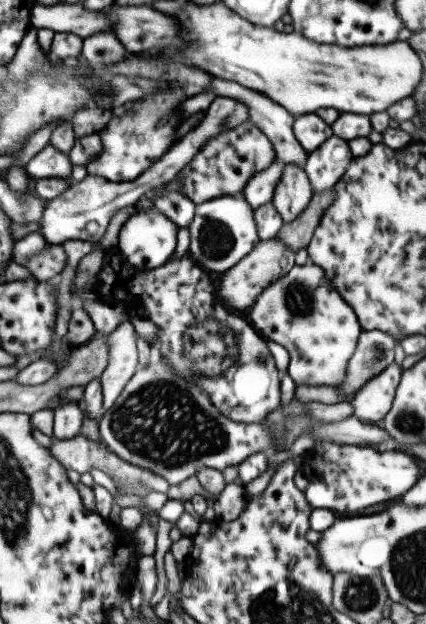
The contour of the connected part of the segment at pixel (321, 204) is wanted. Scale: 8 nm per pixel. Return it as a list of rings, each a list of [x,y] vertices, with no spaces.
[[[332,188],[319,192],[313,193],[309,204],[298,214],[298,217],[288,223],[283,223],[278,230],[276,237],[293,252],[306,247],[320,221],[320,216],[334,202],[335,191]]]

